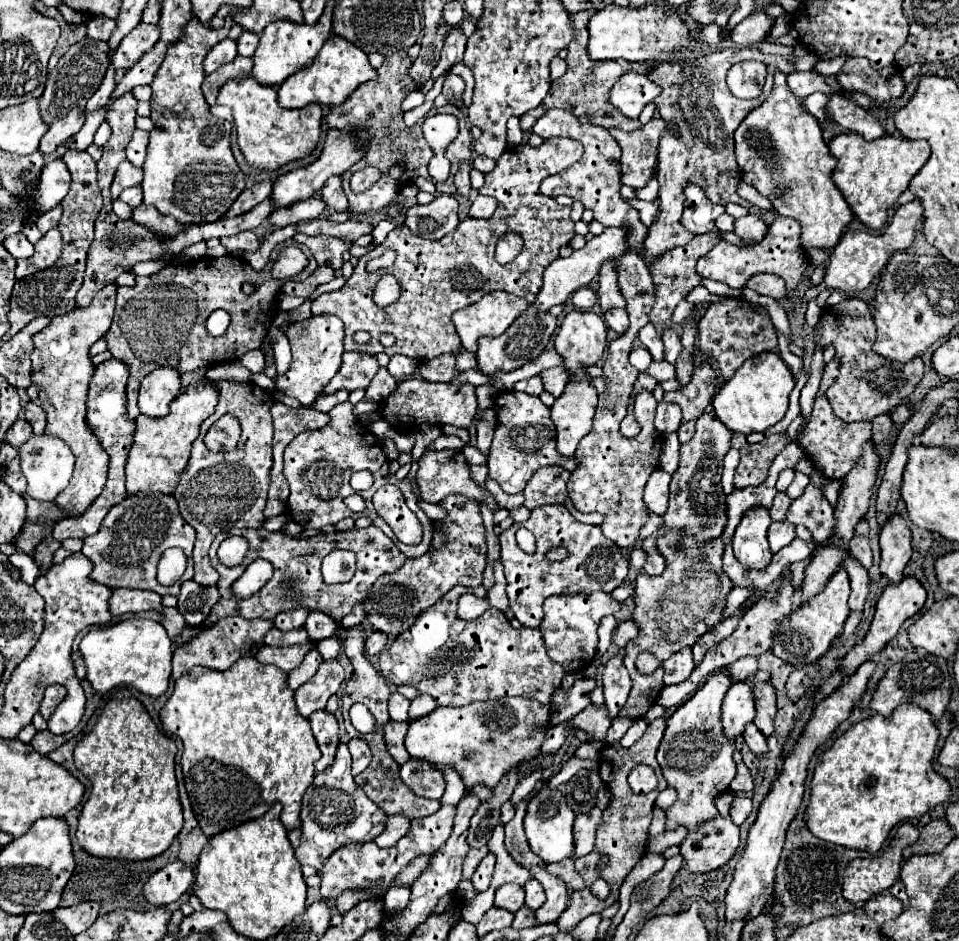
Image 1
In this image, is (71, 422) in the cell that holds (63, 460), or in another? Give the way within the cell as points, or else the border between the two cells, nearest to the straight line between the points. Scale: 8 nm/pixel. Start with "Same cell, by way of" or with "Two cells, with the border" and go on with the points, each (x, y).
Two cells, with the border (44, 434), (58, 437), (61, 441), (64, 441), (75, 456), (72, 479), (69, 481), (67, 488), (61, 491), (54, 501)

